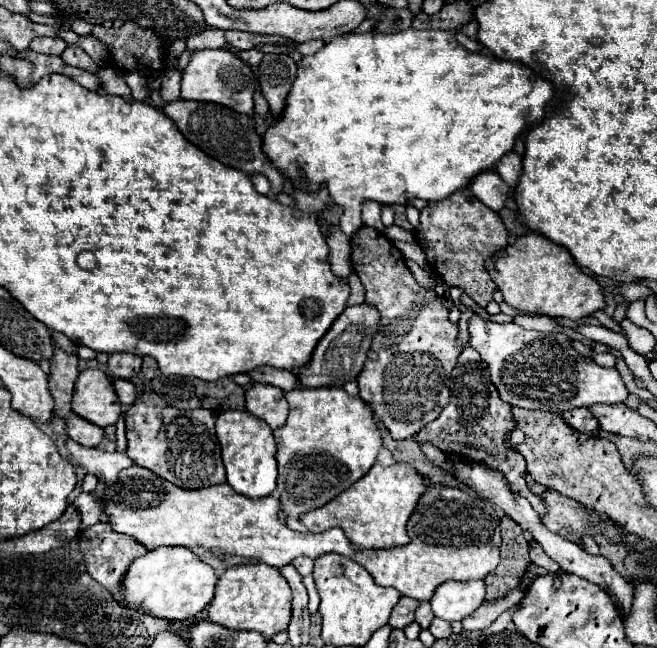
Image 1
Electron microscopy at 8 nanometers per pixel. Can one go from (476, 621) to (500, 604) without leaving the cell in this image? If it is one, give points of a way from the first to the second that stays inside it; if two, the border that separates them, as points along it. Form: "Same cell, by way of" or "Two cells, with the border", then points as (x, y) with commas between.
Same cell, by way of (488, 616)

